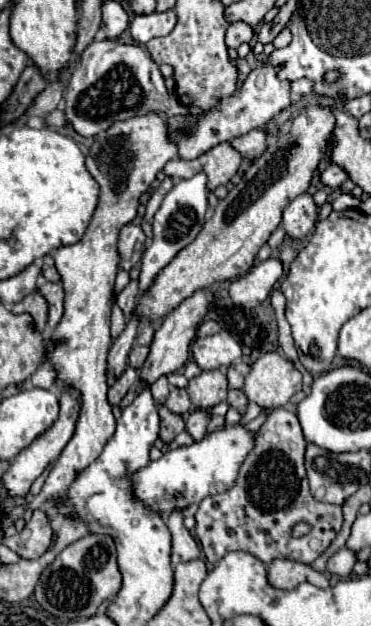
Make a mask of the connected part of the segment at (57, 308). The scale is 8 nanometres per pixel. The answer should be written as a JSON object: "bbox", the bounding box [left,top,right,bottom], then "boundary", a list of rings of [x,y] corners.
{"bbox":[38,282,64,336],"boundary":[[[46,282],[46,284],[40,286],[38,290],[40,290],[40,294],[44,294],[44,298],[48,300],[48,324],[46,324],[46,328],[44,328],[44,334],[50,336],[50,334],[56,330],[60,318],[64,316],[64,286],[62,286],[60,282],[58,282],[58,284]]]}

